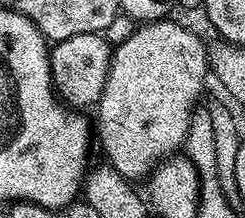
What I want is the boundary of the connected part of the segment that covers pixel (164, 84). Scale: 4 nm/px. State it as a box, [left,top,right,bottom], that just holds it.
[96,19,208,183]

